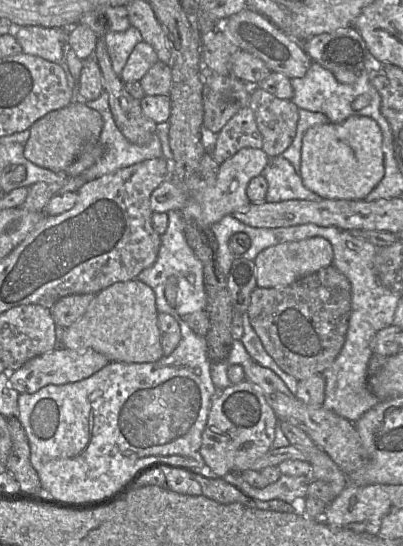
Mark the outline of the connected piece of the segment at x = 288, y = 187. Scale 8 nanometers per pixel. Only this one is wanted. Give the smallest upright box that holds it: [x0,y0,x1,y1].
[262,155,322,202]

